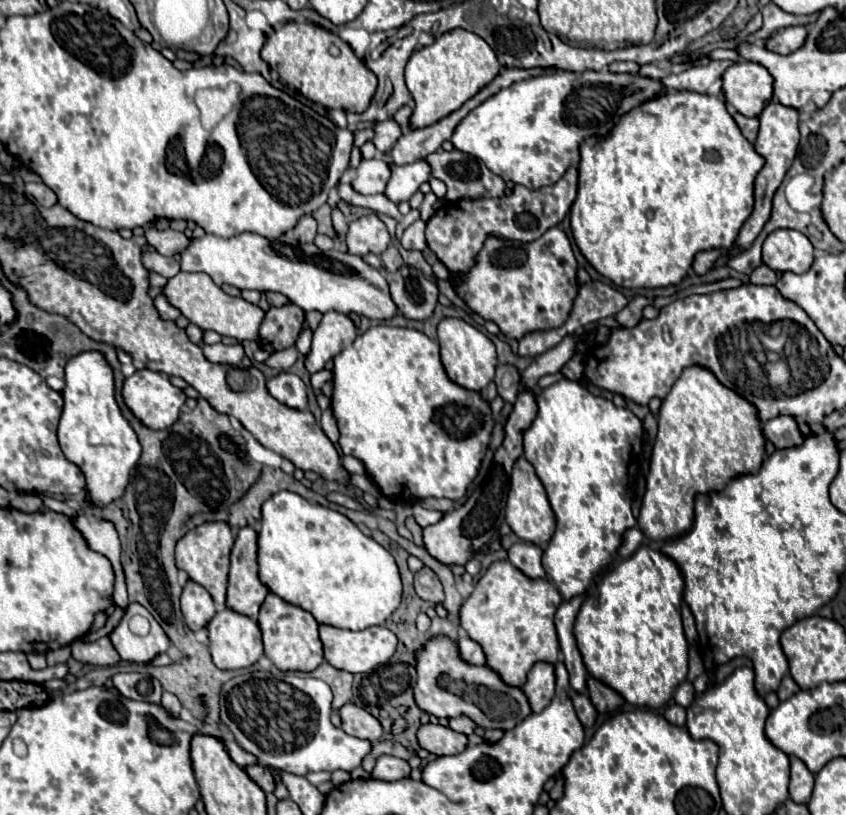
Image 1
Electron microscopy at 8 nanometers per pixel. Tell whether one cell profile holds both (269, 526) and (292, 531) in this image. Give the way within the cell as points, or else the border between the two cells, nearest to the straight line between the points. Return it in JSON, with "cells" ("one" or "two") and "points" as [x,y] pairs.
{"cells":"one","points":[[279,532]]}

